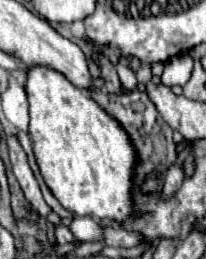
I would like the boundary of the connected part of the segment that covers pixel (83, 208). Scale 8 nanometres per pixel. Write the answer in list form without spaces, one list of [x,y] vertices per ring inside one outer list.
[[[35,64],[27,70],[25,92],[29,100],[29,136],[37,156],[37,164],[45,178],[45,184],[63,208],[75,216],[95,216],[101,220],[123,222],[133,214],[131,202],[131,174],[135,164],[135,150],[127,132],[97,106],[97,102],[85,92],[75,88],[61,72]]]

